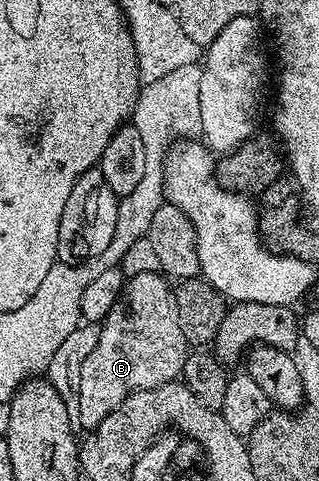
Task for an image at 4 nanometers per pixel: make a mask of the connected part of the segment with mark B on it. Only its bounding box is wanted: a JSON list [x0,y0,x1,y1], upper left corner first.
[76,270,188,429]

